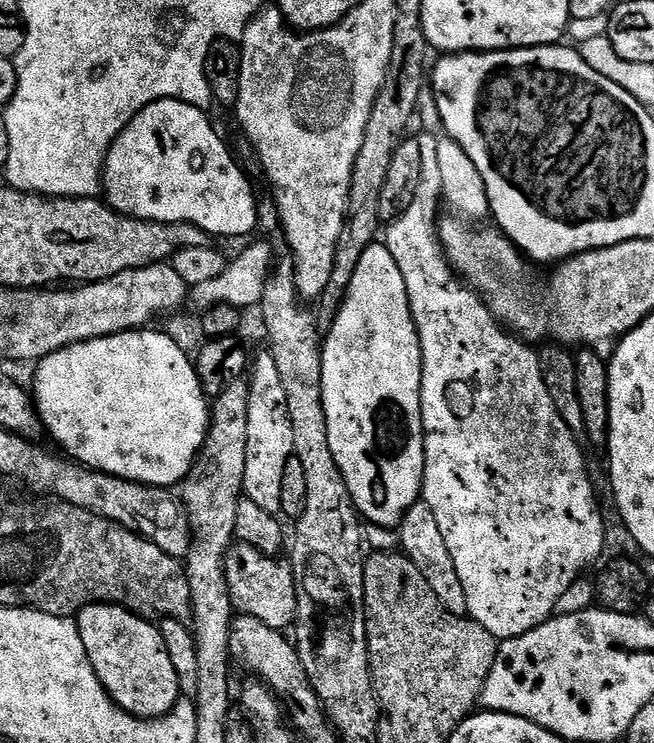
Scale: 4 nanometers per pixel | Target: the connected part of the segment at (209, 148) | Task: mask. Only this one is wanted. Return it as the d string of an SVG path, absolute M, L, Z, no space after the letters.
M159 100L141 110L124 127L104 159L102 192L107 205L134 219L193 224L212 238L246 235L256 224L256 200L243 170L220 141L215 126L208 121L208 115L205 109L195 108L181 100Z

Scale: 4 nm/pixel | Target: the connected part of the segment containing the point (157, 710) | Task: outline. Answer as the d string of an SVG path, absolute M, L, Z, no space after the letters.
M91 604L74 619L94 674L98 674L100 684L119 708L140 720L165 716L175 708L182 696L178 674L174 674L160 629L151 619L136 616L118 604Z

